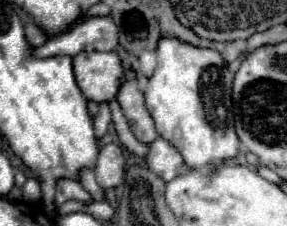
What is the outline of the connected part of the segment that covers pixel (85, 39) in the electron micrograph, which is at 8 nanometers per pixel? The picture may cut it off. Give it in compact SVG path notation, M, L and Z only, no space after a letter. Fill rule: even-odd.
M111 16L87 18L83 24L49 38L43 46L33 48L35 58L49 58L57 54L77 56L79 52L109 52L117 48L117 30Z

